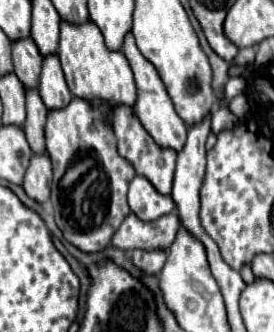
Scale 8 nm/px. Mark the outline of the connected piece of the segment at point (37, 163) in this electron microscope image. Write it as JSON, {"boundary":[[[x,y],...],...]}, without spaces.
{"boundary":[[[47,151],[31,155],[23,177],[23,187],[31,199],[45,203],[51,189],[51,159]]]}

